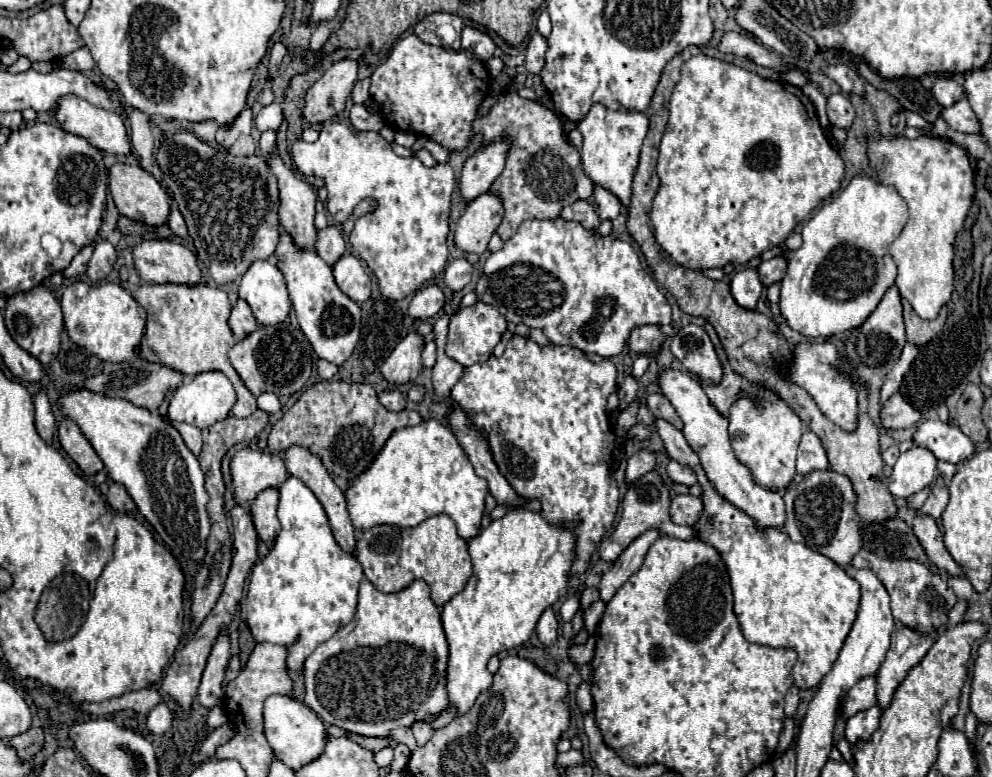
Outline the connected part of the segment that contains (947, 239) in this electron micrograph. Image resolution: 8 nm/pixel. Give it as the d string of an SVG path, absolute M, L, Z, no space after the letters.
M906 136L870 140L868 152L878 180L896 186L910 208L902 236L890 244L890 254L898 264L896 286L900 296L912 304L920 318L932 320L938 316L940 308L950 302L954 292L954 238L964 226L976 194L970 158L964 148L930 136L916 140Z

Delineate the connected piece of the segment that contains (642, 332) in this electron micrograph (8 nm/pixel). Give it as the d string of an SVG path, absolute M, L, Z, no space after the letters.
M650 324L634 328L628 338L628 346L632 352L650 354L650 356L656 356L664 342L666 342L666 334L658 326L650 326Z

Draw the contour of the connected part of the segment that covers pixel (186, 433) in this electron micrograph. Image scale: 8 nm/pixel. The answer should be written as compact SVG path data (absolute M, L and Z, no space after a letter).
M164 416L164 420L166 420L168 424L172 424L175 429L180 432L184 444L186 444L194 454L200 452L200 448L202 448L202 436L200 436L200 430L198 430L196 426L186 423L181 423L180 426L176 426L176 424L170 422L170 418L166 418L166 416Z

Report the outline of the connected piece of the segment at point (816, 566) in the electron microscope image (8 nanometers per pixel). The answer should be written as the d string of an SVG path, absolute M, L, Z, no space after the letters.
M656 418L654 426L668 456L680 464L688 464L696 472L698 484L704 488L704 514L694 528L698 530L698 538L712 544L728 566L734 592L734 614L744 638L752 644L770 648L792 648L798 654L792 670L794 684L800 690L820 686L844 646L852 620L856 620L860 584L826 556L788 540L782 530L766 530L760 534L750 516L728 504L728 500L712 488L696 452L692 452L682 432L662 418Z

